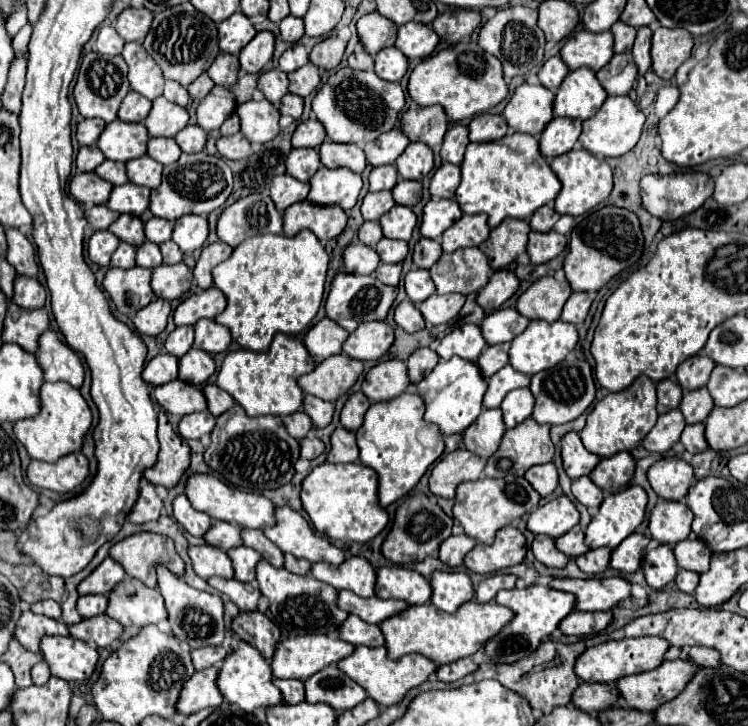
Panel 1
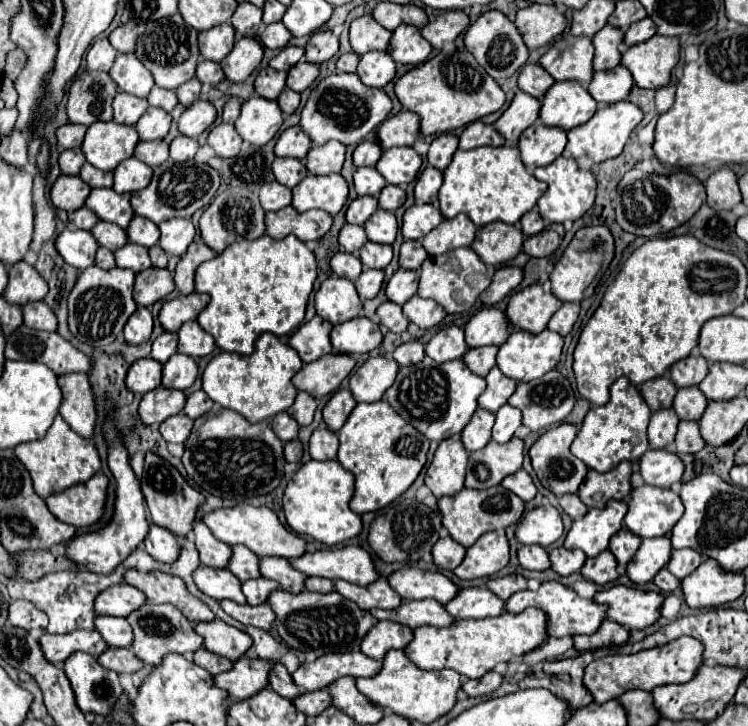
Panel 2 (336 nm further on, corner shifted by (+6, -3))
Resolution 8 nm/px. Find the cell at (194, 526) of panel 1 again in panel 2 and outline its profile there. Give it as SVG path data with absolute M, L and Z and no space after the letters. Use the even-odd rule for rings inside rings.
M204 522L194 524L194 536L196 536L196 548L200 552L200 560L204 566L210 566L210 568L228 566L228 562L232 558L232 548L220 540L216 540Z

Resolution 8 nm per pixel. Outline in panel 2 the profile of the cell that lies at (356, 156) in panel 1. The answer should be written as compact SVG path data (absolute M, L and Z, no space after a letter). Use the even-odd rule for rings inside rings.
M336 140L322 146L314 146L306 156L306 168L310 174L316 176L328 176L332 172L340 172L344 164L344 152L346 146Z

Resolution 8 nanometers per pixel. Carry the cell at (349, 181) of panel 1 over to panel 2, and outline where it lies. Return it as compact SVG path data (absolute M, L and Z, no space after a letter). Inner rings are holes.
M310 174L292 190L292 196L294 196L292 206L298 212L320 208L336 216L346 202L348 184L340 174L328 174L328 176Z

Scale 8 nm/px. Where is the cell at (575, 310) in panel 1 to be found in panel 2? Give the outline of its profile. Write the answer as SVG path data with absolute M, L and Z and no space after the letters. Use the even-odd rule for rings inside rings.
M574 302L562 304L562 308L550 318L548 330L558 332L560 336L566 336L572 330L574 322L578 320L578 314L580 314L580 304L574 304Z

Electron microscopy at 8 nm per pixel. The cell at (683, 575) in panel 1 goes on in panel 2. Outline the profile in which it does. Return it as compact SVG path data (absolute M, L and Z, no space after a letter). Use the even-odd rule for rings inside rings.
M662 568L662 570L654 576L652 582L654 582L662 592L672 592L672 590L680 588L680 580L678 580L676 576L672 576L666 568Z

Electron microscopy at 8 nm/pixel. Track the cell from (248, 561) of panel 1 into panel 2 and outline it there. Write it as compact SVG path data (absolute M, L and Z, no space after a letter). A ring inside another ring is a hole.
M256 578L256 580L248 580L242 584L242 592L248 600L250 606L258 606L258 604L266 604L268 596L278 590L280 584L276 584L274 580L268 580L268 578Z

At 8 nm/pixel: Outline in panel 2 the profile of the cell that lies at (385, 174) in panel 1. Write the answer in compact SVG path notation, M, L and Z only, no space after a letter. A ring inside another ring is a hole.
M356 168L354 172L354 190L358 196L378 196L386 186L384 176L376 168Z

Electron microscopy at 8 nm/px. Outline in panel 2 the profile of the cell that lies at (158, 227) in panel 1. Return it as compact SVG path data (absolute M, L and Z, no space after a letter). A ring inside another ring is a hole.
M134 216L130 226L126 228L126 234L128 234L128 240L134 242L134 244L140 244L140 246L146 246L146 248L152 248L154 244L158 244L158 226L154 222L150 222L148 218L142 218L142 216Z

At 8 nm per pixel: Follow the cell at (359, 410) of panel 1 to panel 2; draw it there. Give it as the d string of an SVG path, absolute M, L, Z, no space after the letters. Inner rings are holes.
M338 390L338 392L334 392L332 398L328 400L328 404L322 410L326 426L332 432L338 432L344 426L346 418L350 416L350 412L354 410L354 406L356 406L356 400L352 398L350 390Z

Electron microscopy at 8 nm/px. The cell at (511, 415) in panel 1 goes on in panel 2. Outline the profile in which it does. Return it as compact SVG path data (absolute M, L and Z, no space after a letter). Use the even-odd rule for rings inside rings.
M504 404L498 412L496 412L496 424L492 428L492 440L500 442L500 444L506 444L516 428L522 424L522 416L520 416L520 410L512 408L510 404Z

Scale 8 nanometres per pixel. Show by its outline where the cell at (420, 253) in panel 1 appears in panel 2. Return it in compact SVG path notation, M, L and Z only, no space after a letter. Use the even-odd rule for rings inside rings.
M404 240L404 244L400 246L400 268L418 270L426 258L428 254L418 240Z

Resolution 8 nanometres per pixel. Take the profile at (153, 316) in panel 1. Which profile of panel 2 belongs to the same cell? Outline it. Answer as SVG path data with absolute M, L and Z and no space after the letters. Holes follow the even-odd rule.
M138 308L124 326L124 338L128 344L144 344L152 336L152 314L148 308Z

